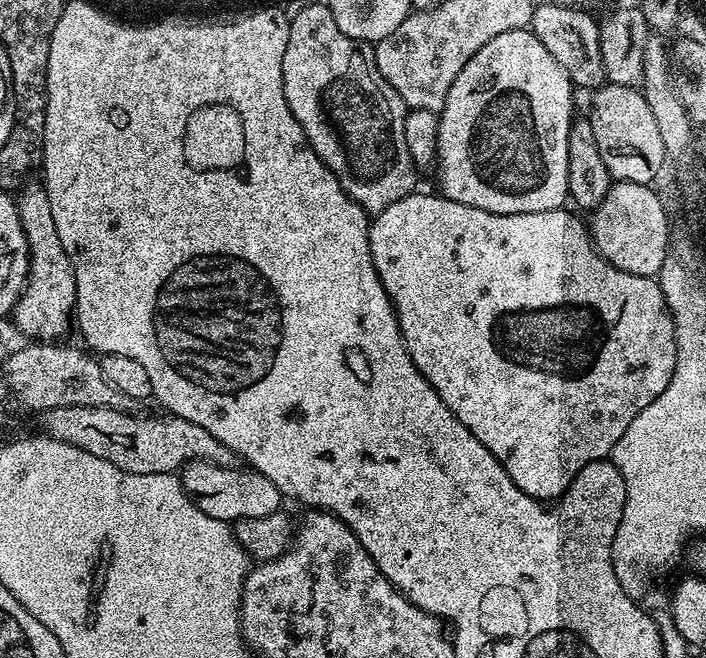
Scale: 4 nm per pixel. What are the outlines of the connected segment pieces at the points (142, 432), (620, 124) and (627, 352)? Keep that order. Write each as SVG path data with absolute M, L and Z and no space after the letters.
M66 406L50 408L43 413L43 431L53 440L61 440L70 446L78 446L78 450L86 450L86 454L94 454L94 458L106 458L106 462L114 462L118 470L126 470L130 474L176 474L189 460L205 460L223 468L231 468L238 458L214 434L202 430L194 422L186 418L178 418L171 414L160 416L136 416L132 412L119 412L113 408L91 408L90 406Z
M605 83L595 89L592 96L592 113L590 119L594 126L594 139L598 141L598 151L602 154L602 162L606 162L606 170L613 181L625 180L651 185L649 176L657 174L666 166L666 153L662 146L662 137L658 134L658 126L654 123L654 114L650 106L646 106L646 98L639 87L620 86Z
M417 190L406 198L398 198L398 202L386 206L386 210L375 213L368 225L374 270L396 312L400 333L414 366L418 366L426 382L434 386L438 398L446 402L454 418L458 418L458 422L462 422L462 426L466 426L466 430L470 430L490 454L494 454L506 474L510 474L514 486L541 502L559 500L582 466L611 457L618 438L626 434L626 426L630 426L630 422L634 422L634 418L638 418L638 414L646 410L662 390L666 390L676 365L676 327L664 304L659 279L626 274L626 270L618 270L606 262L592 245L585 221L583 224L575 216L575 211L568 211L567 207L562 207L503 216L447 200L439 194L427 196L423 190Z

